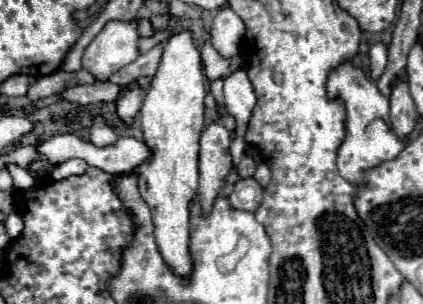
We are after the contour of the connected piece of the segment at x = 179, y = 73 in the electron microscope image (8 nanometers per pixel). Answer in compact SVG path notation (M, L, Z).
M190 31L174 33L164 49L160 67L150 91L144 95L138 115L144 143L152 149L152 157L132 173L136 173L140 195L150 207L160 255L172 273L176 273L176 277L184 277L184 281L188 281L188 273L192 273L192 257L188 257L190 207L198 189L198 149L204 127L204 97L202 63L194 39Z

